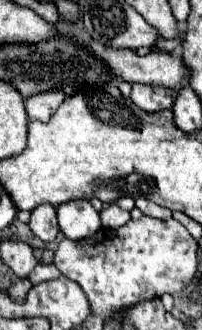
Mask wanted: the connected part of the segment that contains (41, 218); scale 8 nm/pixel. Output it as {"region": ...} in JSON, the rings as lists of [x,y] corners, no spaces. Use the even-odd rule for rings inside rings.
{"region":[[[40,203],[36,209],[32,209],[28,227],[44,243],[52,243],[56,239],[56,235],[60,233],[58,221],[56,221],[56,209],[50,203]]]}

